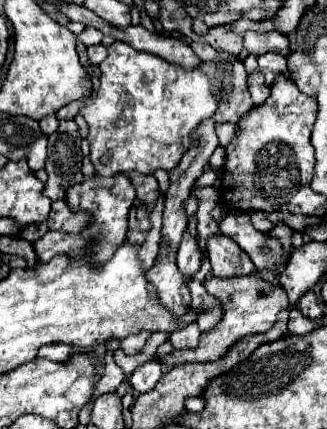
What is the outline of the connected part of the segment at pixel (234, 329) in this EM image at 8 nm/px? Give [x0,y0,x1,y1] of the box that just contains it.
[165,271,293,365]

